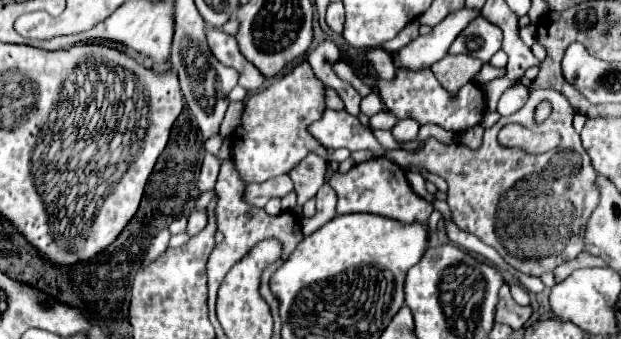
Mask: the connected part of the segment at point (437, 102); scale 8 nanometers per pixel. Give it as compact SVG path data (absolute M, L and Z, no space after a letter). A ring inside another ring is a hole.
M400 66L396 68L396 74L392 80L376 78L376 88L382 102L396 118L414 118L420 124L438 124L446 130L460 132L474 124L480 124L484 116L484 92L474 82L468 82L454 98L450 98L450 94L442 90L440 82L436 80L430 68L406 70L404 66Z

